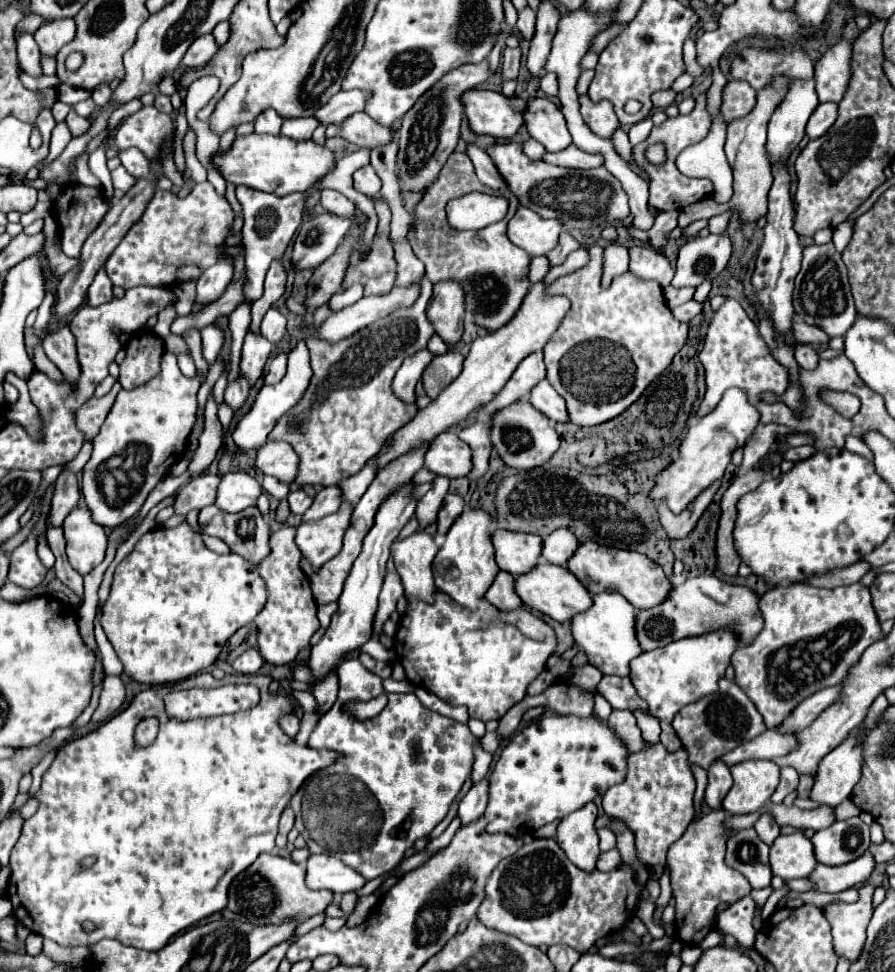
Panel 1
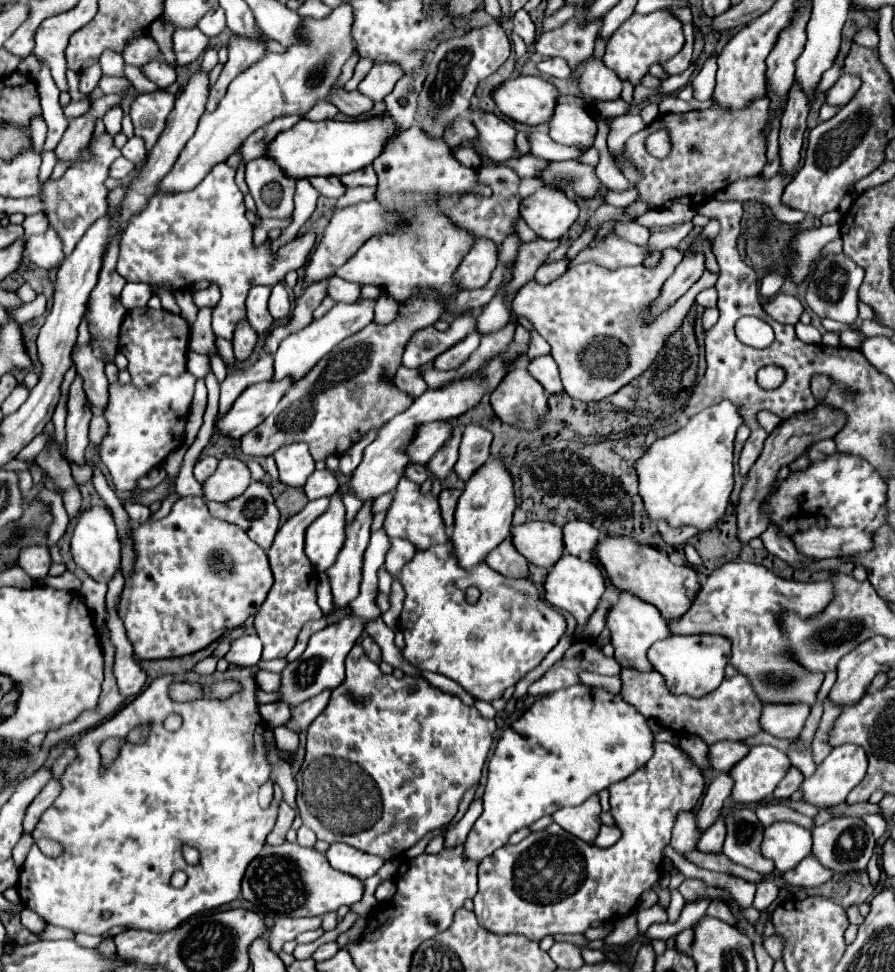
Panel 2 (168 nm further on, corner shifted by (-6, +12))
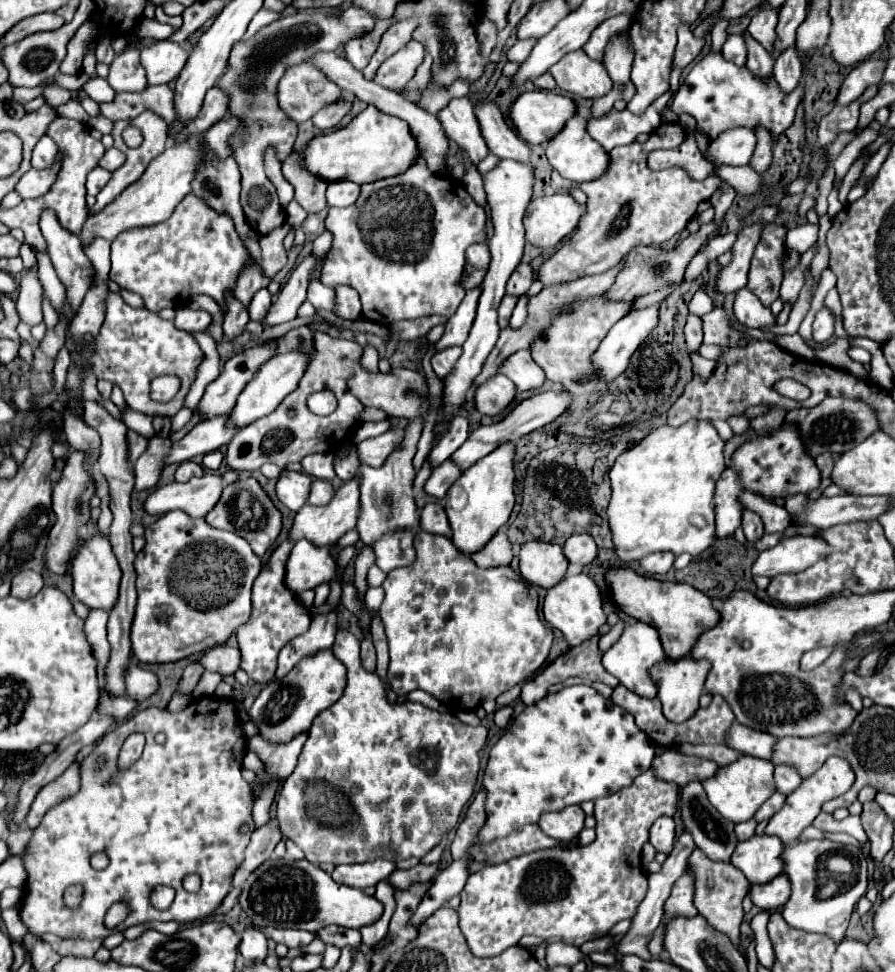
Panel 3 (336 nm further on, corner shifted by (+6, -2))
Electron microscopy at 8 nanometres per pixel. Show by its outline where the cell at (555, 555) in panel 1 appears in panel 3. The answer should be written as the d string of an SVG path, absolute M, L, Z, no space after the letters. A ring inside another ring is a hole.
M587 533L571 535L563 545L563 553L567 555L569 563L589 565L597 557L597 545L595 545L593 537Z

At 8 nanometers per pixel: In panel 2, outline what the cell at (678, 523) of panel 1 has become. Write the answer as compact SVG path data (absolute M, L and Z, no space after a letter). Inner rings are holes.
M657 521L657 529L663 535L663 539L671 545L683 545L687 539L691 539L693 535L699 533L699 529L695 529L693 525L671 527L671 525L667 525L667 521Z

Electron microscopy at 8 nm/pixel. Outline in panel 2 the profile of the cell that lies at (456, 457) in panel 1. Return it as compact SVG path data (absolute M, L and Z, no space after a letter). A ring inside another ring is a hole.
M433 421L425 423L417 429L417 435L413 443L407 447L407 453L411 457L411 463L429 463L431 457L449 441L453 433L453 425L445 421Z

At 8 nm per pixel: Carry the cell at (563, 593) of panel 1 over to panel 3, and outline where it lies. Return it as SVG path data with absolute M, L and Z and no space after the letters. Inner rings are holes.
M585 573L567 575L567 579L563 579L559 585L549 589L545 603L543 603L543 615L549 625L553 625L555 629L559 629L563 633L563 637L567 639L567 643L571 647L575 647L575 645L583 643L585 639L593 637L595 633L599 633L601 625L605 625L605 621L607 621L607 615L603 611L601 591L599 591L597 583Z

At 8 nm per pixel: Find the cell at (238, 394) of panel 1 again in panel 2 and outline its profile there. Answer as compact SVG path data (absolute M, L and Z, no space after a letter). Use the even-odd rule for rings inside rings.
M241 321L237 325L235 337L233 337L233 349L235 349L235 359L237 361L247 361L255 349L255 331L247 321Z

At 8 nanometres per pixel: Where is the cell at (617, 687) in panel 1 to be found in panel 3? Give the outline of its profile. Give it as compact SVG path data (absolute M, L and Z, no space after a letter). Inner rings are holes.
M619 685L613 689L613 695L611 695L611 701L615 701L617 705L621 705L623 709L627 709L629 713L635 715L635 721L639 725L641 731L645 731L649 735L649 739L655 743L655 745L663 745L663 747L669 747L669 749L675 749L679 747L681 743L725 743L725 733L727 729L733 725L735 721L735 715L731 711L731 707L725 703L723 697L715 695L711 705L707 709L699 709L689 721L685 723L671 723L669 719L665 719L663 711L661 711L661 701L659 699L645 699L641 695L635 695L633 691L629 691L627 687Z

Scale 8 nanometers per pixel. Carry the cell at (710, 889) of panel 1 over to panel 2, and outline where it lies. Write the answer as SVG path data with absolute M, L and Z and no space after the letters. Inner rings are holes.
M679 813L675 827L673 827L673 837L671 837L671 847L679 855L687 855L689 851L695 851L695 843L699 843L699 827L695 825L695 813Z

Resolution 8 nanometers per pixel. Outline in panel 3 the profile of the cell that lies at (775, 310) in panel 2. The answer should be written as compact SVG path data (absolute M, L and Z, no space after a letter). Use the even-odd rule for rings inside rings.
M743 287L743 289L739 289L735 293L733 311L735 311L735 317L739 319L739 323L743 323L747 327L761 329L765 325L773 325L775 323L775 317L771 313L771 309L763 307L759 303L759 299L755 299L755 295L747 287Z

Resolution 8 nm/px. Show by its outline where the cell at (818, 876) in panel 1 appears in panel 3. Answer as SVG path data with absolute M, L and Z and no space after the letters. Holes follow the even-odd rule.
M785 873L777 875L773 881L765 885L751 885L749 887L749 897L755 907L761 911L775 911L785 905L785 901L791 895L791 883Z

